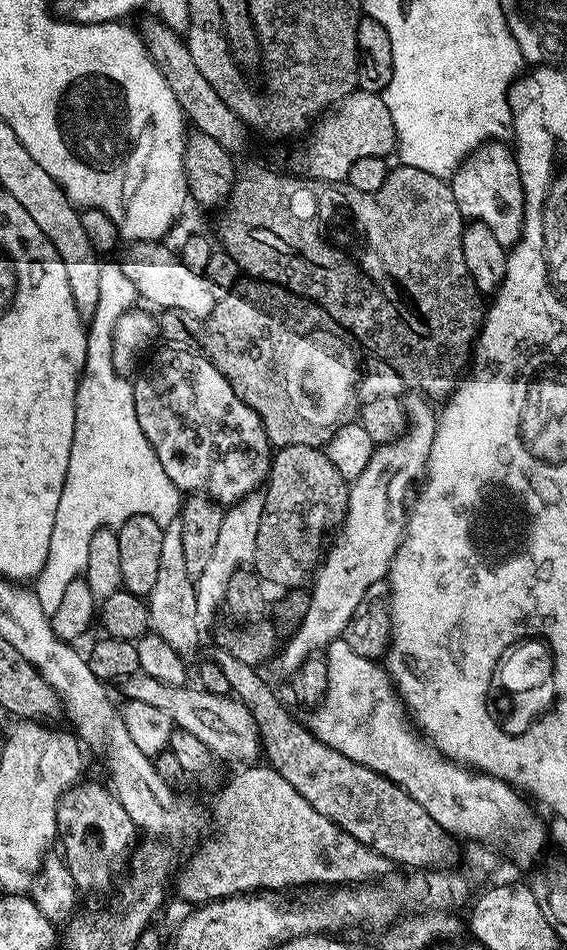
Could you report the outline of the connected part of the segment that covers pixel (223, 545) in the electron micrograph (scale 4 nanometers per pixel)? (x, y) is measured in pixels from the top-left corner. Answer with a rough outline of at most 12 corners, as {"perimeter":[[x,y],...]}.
{"perimeter":[[264,497],[224,512],[214,555],[195,577],[200,616],[222,608],[227,582],[256,559]]}

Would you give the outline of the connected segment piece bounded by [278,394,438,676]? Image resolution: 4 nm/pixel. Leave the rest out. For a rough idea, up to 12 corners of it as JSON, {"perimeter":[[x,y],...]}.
{"perimeter":[[405,395],[404,435],[351,481],[304,620],[278,661],[292,675],[343,637],[404,542],[438,412]]}

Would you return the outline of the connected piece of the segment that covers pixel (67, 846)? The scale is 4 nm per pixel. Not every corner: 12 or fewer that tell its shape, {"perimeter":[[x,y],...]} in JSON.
{"perimeter":[[73,784],[58,844],[81,893],[125,871],[138,829],[111,787]]}

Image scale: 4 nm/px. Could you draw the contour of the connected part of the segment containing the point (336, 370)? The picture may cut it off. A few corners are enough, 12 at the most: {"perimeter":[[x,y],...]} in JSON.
{"perimeter":[[241,278],[202,352],[276,448],[327,445],[353,345],[289,288]]}

